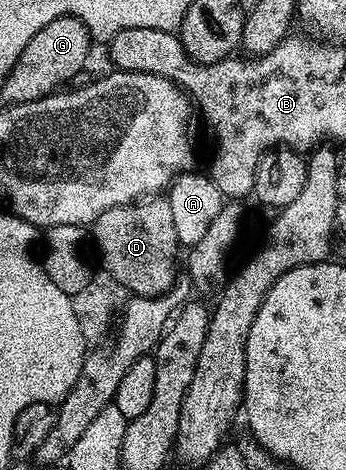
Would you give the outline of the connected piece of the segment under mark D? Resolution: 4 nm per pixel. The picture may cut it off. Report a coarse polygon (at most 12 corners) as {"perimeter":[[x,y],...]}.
{"perimeter":[[170,203],[116,205],[90,226],[103,271],[137,297],[177,284]]}

